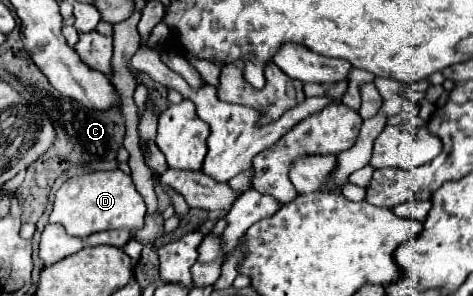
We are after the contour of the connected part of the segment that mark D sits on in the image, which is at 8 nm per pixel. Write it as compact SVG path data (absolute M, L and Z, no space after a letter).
M123 170L113 172L91 172L77 178L69 178L55 194L53 210L49 216L51 224L61 224L67 234L77 238L87 238L95 232L131 228L137 230L143 226L145 202L133 186L131 176Z

